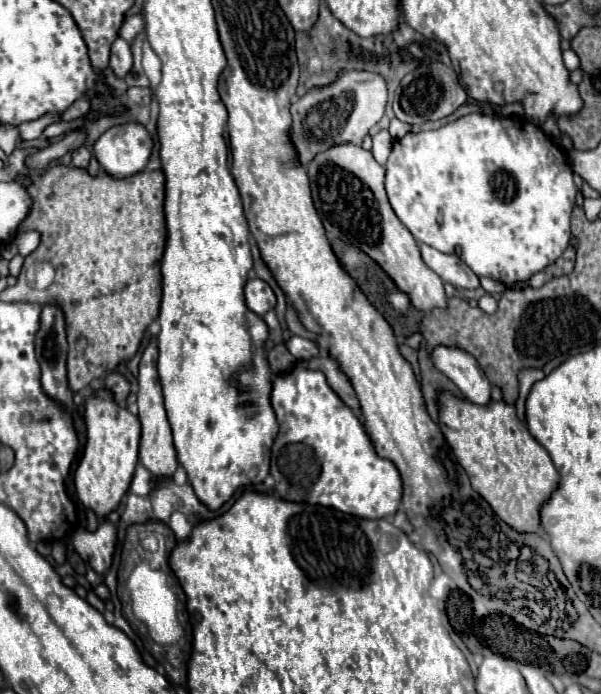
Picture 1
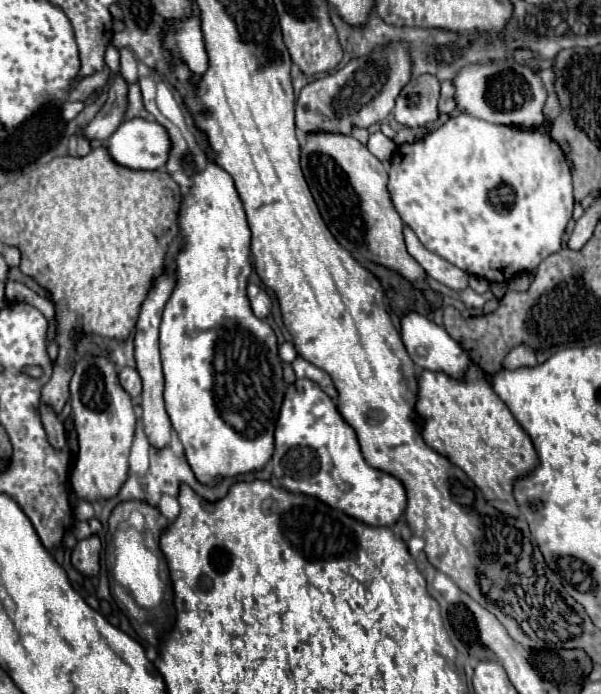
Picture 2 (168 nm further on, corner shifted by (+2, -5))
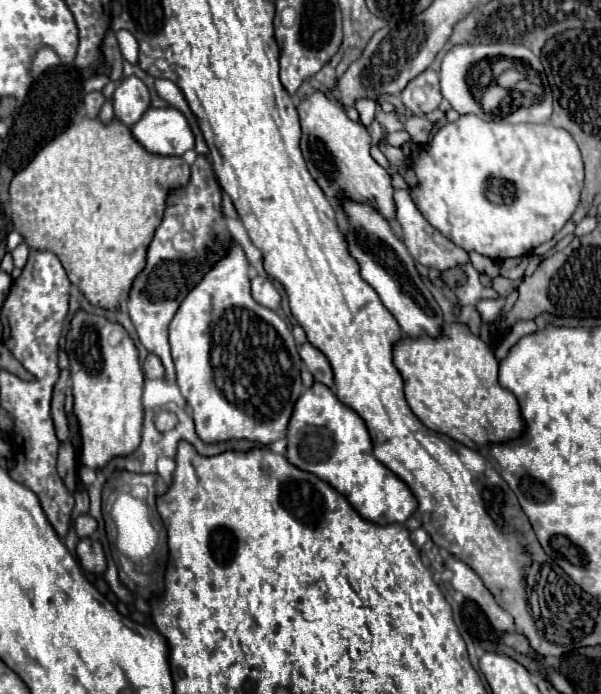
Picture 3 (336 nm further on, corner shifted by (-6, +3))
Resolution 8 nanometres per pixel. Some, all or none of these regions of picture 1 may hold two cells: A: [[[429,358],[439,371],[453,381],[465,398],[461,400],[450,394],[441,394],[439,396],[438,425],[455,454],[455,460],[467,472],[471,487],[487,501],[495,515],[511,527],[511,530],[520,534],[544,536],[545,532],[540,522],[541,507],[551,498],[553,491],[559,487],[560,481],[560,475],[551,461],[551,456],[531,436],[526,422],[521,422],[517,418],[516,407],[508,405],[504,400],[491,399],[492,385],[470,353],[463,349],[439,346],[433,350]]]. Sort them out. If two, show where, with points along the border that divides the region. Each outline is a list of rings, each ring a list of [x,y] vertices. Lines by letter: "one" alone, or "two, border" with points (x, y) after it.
A: two, border (465, 399), (481, 405), (487, 404), (492, 400)

